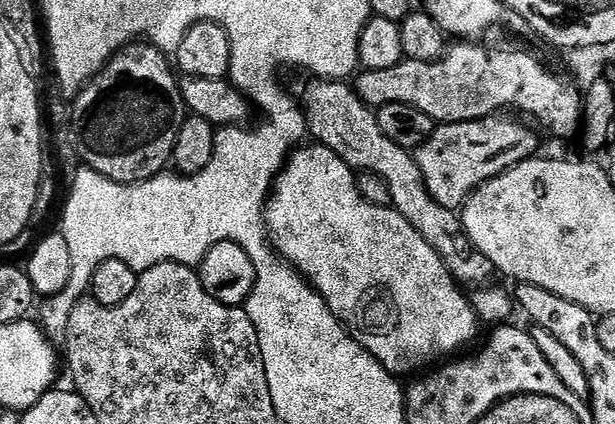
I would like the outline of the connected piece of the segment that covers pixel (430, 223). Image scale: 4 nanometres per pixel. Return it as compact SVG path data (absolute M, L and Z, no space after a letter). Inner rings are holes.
M314 79L306 89L306 105L304 101L304 112L306 114L306 128L309 136L317 144L328 147L344 159L351 169L363 173L374 173L385 183L386 190L390 192L390 205L440 255L444 267L454 276L459 286L485 287L491 284L496 270L494 264L485 255L475 249L473 243L462 226L461 216L455 210L444 207L432 199L427 191L422 176L418 170L417 160L412 156L411 150L396 147L392 139L388 139L381 130L378 122L378 114L371 106L359 99L353 88L349 89L346 81L327 81L325 79Z

